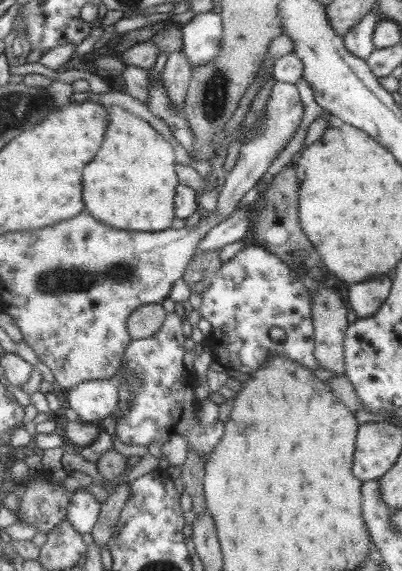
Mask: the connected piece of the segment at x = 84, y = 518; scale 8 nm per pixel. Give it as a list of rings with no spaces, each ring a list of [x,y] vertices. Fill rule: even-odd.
[[[78,488],[69,512],[69,520],[80,534],[93,534],[103,512],[103,504],[96,500],[89,488]]]

